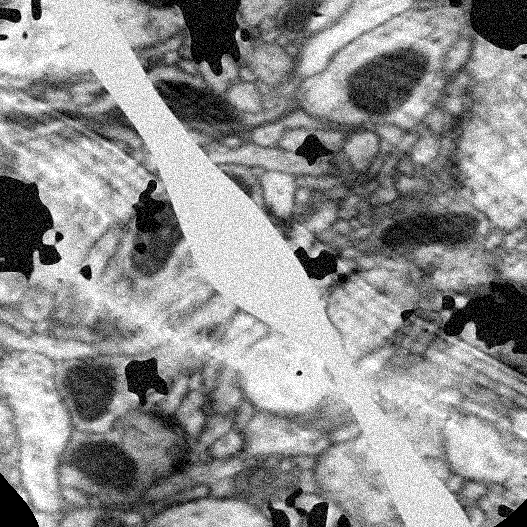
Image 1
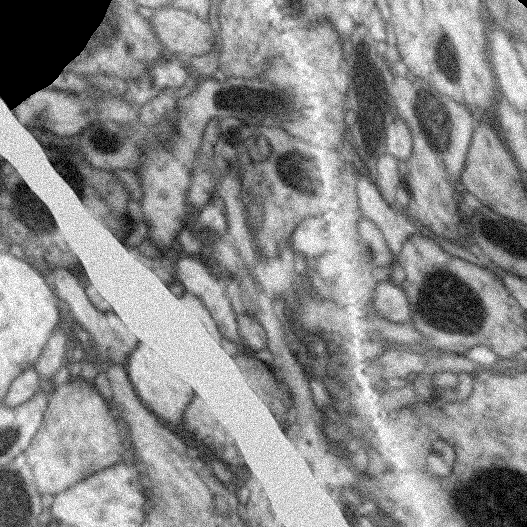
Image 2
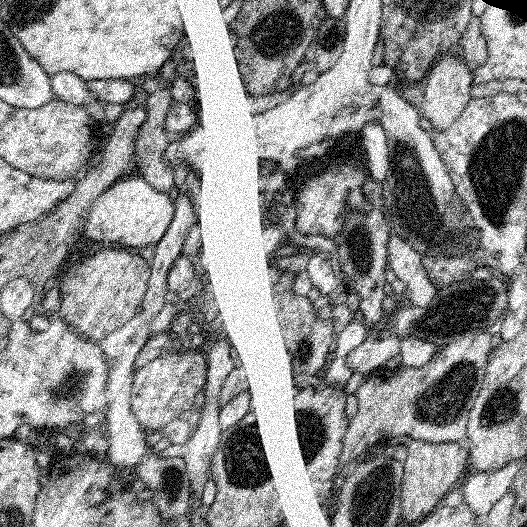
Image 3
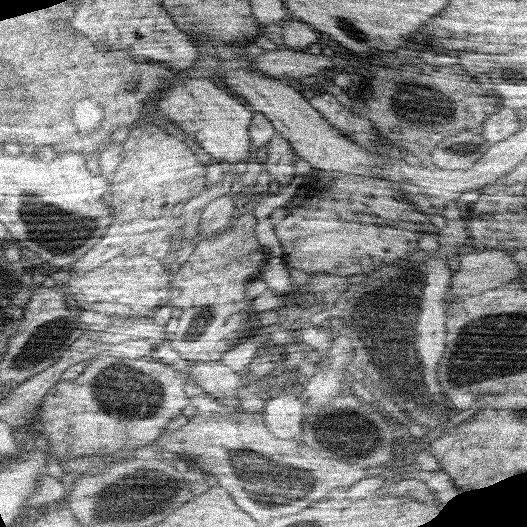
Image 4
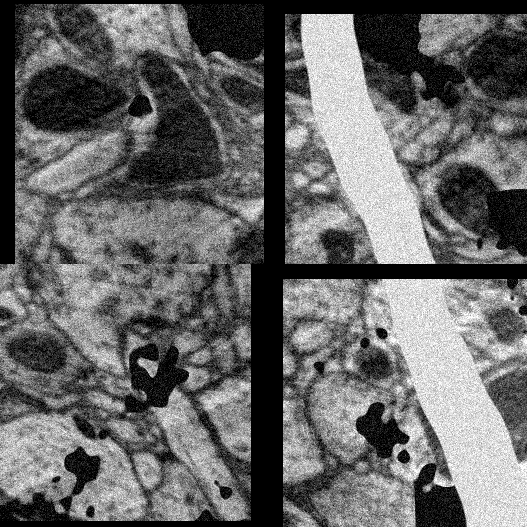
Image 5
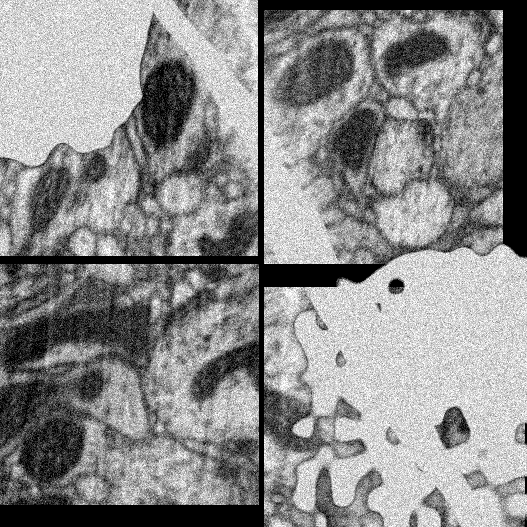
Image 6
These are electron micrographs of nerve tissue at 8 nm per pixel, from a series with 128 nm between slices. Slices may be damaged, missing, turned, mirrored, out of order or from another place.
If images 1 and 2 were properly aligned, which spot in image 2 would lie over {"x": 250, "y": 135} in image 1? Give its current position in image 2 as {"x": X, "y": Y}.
{"x": 363, "y": 173}

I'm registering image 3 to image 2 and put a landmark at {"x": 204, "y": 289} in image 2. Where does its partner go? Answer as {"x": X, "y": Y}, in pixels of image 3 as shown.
{"x": 189, "y": 205}

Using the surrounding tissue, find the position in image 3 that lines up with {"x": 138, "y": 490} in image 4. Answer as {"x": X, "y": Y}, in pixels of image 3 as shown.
{"x": 367, "y": 504}

